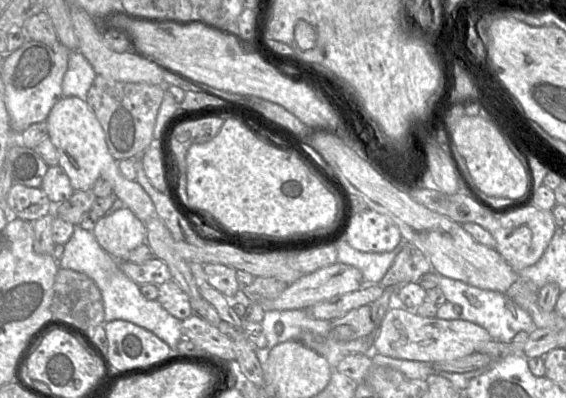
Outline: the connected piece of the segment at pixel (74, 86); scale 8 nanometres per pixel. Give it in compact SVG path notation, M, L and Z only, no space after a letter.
M71 50L62 83L63 97L75 96L85 100L96 76L96 72L84 55L79 50Z

